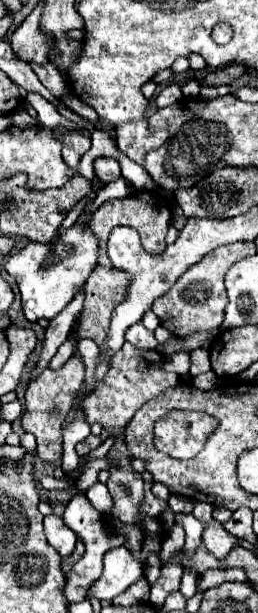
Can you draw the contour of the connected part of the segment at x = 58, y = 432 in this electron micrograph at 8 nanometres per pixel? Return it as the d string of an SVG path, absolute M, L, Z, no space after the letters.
M70 357L62 369L58 371L44 369L40 377L28 383L26 409L22 413L22 427L26 433L32 433L36 437L38 455L44 461L52 461L62 455L62 421L64 421L64 415L68 415L74 401L74 393L80 389L82 381L84 381L84 363L76 357Z

